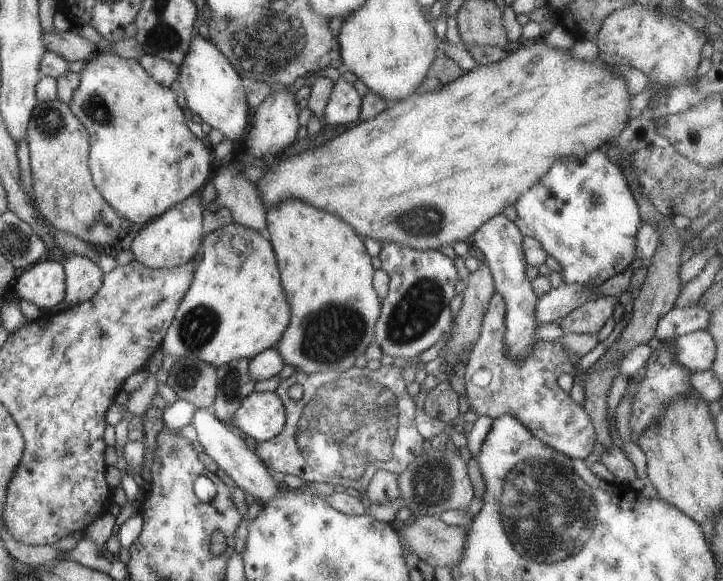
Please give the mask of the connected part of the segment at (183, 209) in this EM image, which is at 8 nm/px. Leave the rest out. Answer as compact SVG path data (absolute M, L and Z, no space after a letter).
M201 190L190 194L176 206L172 206L156 217L152 222L144 225L136 234L130 250L135 260L148 266L148 268L176 268L194 259L203 243L205 233L203 230L203 208Z

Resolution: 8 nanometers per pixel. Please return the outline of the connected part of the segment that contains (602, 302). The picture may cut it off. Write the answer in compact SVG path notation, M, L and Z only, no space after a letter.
M598 296L595 299L574 308L557 322L564 334L598 333L610 320L614 304L619 302L619 299L613 296Z

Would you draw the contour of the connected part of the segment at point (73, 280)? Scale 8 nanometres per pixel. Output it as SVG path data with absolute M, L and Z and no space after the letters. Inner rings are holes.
M80 255L61 258L65 270L64 302L68 307L82 304L100 290L105 273L92 260Z

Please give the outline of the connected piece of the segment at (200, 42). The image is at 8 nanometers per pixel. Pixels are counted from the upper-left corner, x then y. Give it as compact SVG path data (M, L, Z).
M196 33L192 36L188 54L184 56L184 62L180 64L179 81L181 88L184 90L188 110L200 116L211 128L216 128L218 132L221 132L224 139L231 140L234 143L246 138L248 124L250 124L250 106L248 106L248 100L246 100L246 82L230 64L226 55L211 40Z

